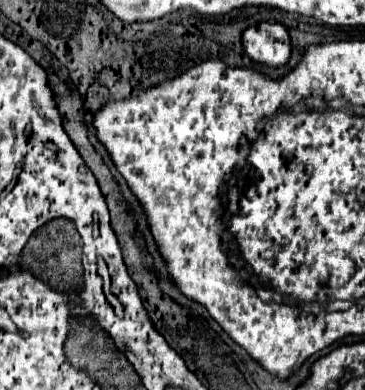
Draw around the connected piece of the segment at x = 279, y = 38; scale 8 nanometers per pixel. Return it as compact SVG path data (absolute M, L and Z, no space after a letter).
M282 24L250 26L242 34L242 44L250 60L268 68L280 68L292 56L290 36Z

